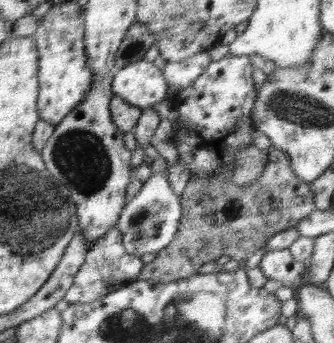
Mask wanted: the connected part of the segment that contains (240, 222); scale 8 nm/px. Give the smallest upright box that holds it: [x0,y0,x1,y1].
[136,146,316,283]

